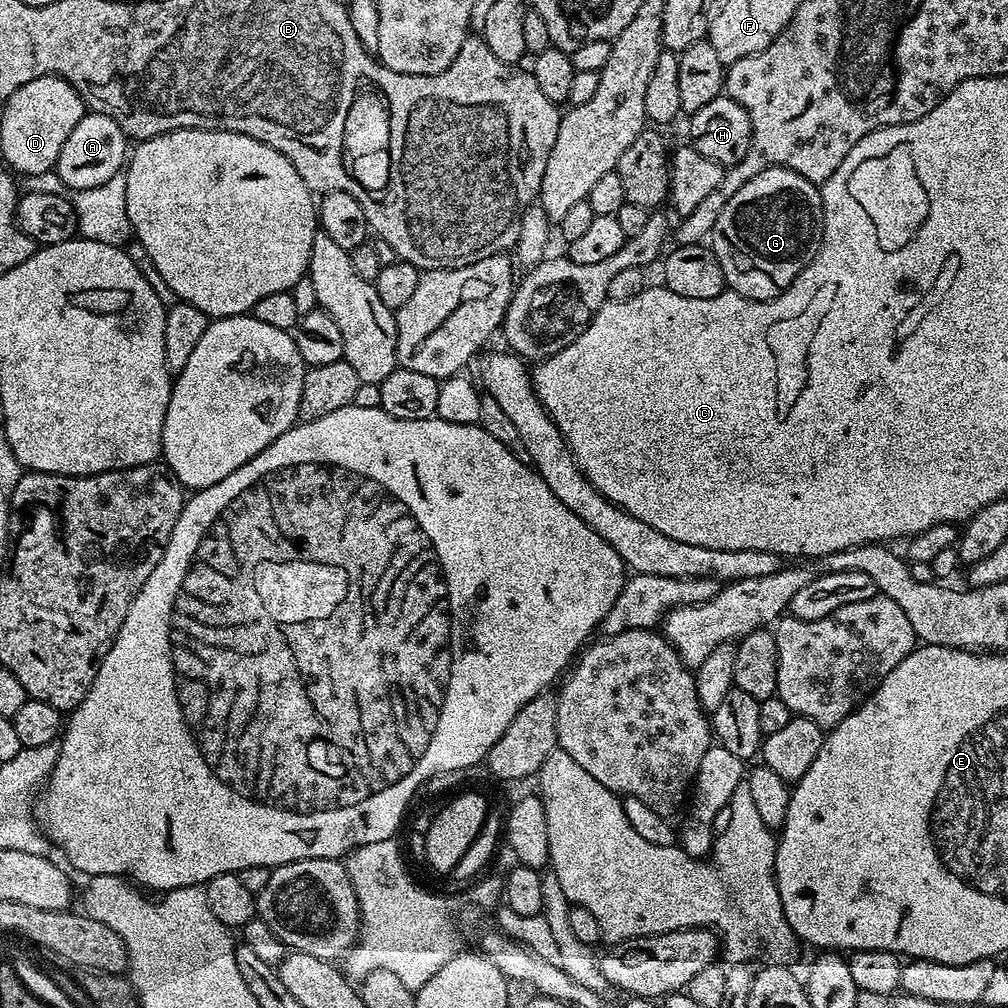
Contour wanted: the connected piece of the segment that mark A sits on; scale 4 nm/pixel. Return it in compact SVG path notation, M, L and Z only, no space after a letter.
M88 110L62 145L62 154L58 154L54 171L65 189L72 188L73 193L90 190L110 182L110 178L125 167L129 152L129 137L125 136L118 122L106 114Z

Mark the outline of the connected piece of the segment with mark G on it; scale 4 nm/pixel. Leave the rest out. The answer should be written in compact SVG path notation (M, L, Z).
M779 166L754 174L754 178L722 206L722 214L718 214L718 222L710 233L710 247L722 266L725 285L748 300L774 300L782 295L794 278L808 268L823 241L824 211L819 187L802 178L802 174Z

